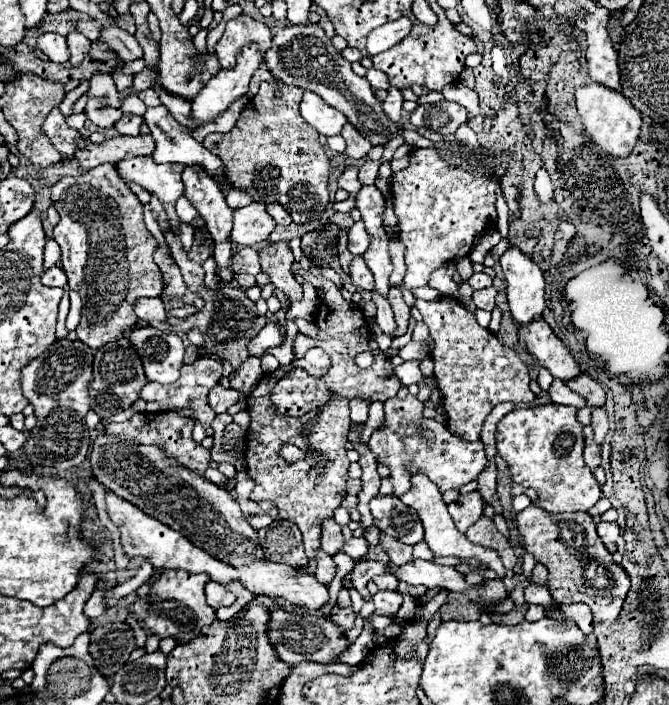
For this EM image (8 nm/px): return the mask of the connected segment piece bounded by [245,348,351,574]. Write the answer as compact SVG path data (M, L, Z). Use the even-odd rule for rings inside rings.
M313 348L305 354L305 358L294 359L293 364L288 366L279 366L273 373L266 376L265 382L259 383L259 386L247 396L251 426L247 432L245 458L247 458L247 472L255 482L251 500L275 502L279 508L279 516L299 526L305 538L305 552L311 560L311 564L307 568L301 568L301 572L311 574L315 570L313 554L315 554L315 548L319 548L321 520L327 516L333 516L333 510L339 508L345 496L345 484L349 480L347 468L351 462L347 458L347 448L345 448L347 436L349 436L349 404L347 400L331 400L331 404L325 404L323 408L315 408L301 418L279 414L269 400L269 390L293 368L303 368L307 370L309 376L320 378L329 372L331 360L321 348ZM283 444L293 444L301 448L307 456L303 460L289 464L279 454Z

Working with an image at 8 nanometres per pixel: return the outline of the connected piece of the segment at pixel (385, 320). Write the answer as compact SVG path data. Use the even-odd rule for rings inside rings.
M373 290L371 294L373 294L373 302L377 304L377 316L375 316L375 320L377 320L379 328L381 328L385 334L391 336L391 332L395 330L395 320L393 320L391 304L389 304L389 300L387 300L385 296L381 296L377 290Z

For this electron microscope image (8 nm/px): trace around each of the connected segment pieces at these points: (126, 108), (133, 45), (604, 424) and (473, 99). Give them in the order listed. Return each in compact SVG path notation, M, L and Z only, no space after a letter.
M131 94L123 100L123 112L131 112L131 114L143 114L145 112L145 104L137 94Z
M95 10L91 16L97 22L103 24L103 32L101 32L101 38L99 40L103 40L105 44L111 44L111 48L115 48L119 52L119 56L123 58L123 62L131 62L131 60L143 58L143 50L141 50L139 42L135 40L135 36L131 36L125 30L117 28L113 24L113 20L107 14L99 12L99 10Z
M593 406L593 408L591 408L591 414L593 414L591 426L593 426L593 430L595 430L595 440L597 440L597 444L601 444L603 438L605 438L605 434L607 434L607 428L609 428L607 408L605 408L605 406Z
M461 82L445 86L443 88L443 96L445 96L445 100L451 100L451 102L457 102L457 104L465 106L469 110L469 116L475 116L479 112L477 94L473 90L469 90L467 86L463 86Z

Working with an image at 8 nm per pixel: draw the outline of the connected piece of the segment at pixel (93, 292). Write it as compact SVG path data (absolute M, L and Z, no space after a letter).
M111 164L91 168L77 178L65 176L51 188L51 196L61 216L55 226L55 242L61 248L63 270L71 290L79 292L83 300L81 324L75 332L83 344L99 348L137 324L133 312L137 298L161 294L161 272L157 266L153 268L157 240L145 228L141 202Z

